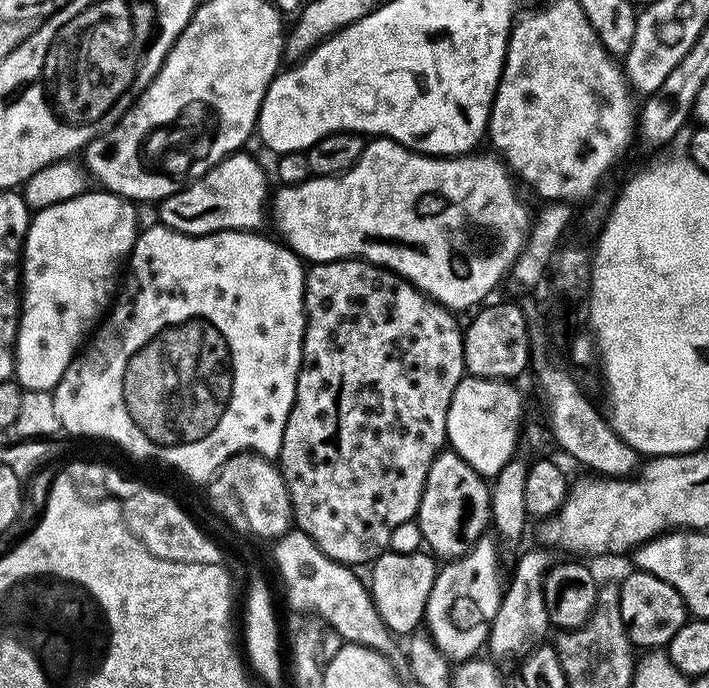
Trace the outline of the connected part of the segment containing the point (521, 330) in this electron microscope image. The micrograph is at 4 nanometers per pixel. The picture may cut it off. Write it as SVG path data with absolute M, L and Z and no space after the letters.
M519 303L491 304L481 307L475 313L477 316L463 329L464 366L469 376L512 382L517 379L515 376L527 373L530 368L526 318Z

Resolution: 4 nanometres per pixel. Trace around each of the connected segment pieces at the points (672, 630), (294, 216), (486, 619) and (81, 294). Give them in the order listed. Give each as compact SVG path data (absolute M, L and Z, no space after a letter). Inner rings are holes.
M632 570L632 573L625 578L624 581L619 581L618 587L620 589L620 609L622 610L622 626L626 630L626 634L630 638L633 646L640 650L660 650L663 649L669 642L670 638L674 638L674 634L678 634L678 630L689 619L690 613L684 606L684 599L678 594L678 590L674 590L674 586L670 586L666 582L662 582L662 578L658 578L649 572L641 572L639 570Z
M369 139L365 143L364 153L358 158L356 165L346 172L341 172L339 176L312 176L303 180L301 184L286 184L277 187L277 192L275 189L270 200L271 223L272 220L276 223L276 228L280 231L281 236L279 239L291 248L301 261L325 264L331 260L365 260L380 268L397 272L403 280L412 283L419 292L425 292L431 300L453 313L460 314L463 308L473 307L472 309L475 309L477 306L483 305L489 299L487 296L503 282L504 276L506 280L511 273L516 259L520 257L520 251L524 249L530 231L530 214L528 216L528 208L524 205L519 190L516 189L517 181L514 179L513 173L499 155L493 154L491 151L488 151L489 153L480 151L476 150L463 156L426 156L423 152L414 152L411 148L404 147L397 140Z
M485 538L475 543L466 555L447 561L437 571L434 587L426 602L424 621L426 630L442 655L449 661L468 660L488 642L494 614L498 614L505 585L500 584L500 558L497 541Z
M85 190L72 200L47 206L37 211L28 222L22 253L22 299L14 349L14 379L21 388L30 392L51 392L58 386L62 374L66 374L66 366L70 366L78 349L85 343L83 332L91 333L109 311L122 265L136 244L137 205L112 192L95 191Z

